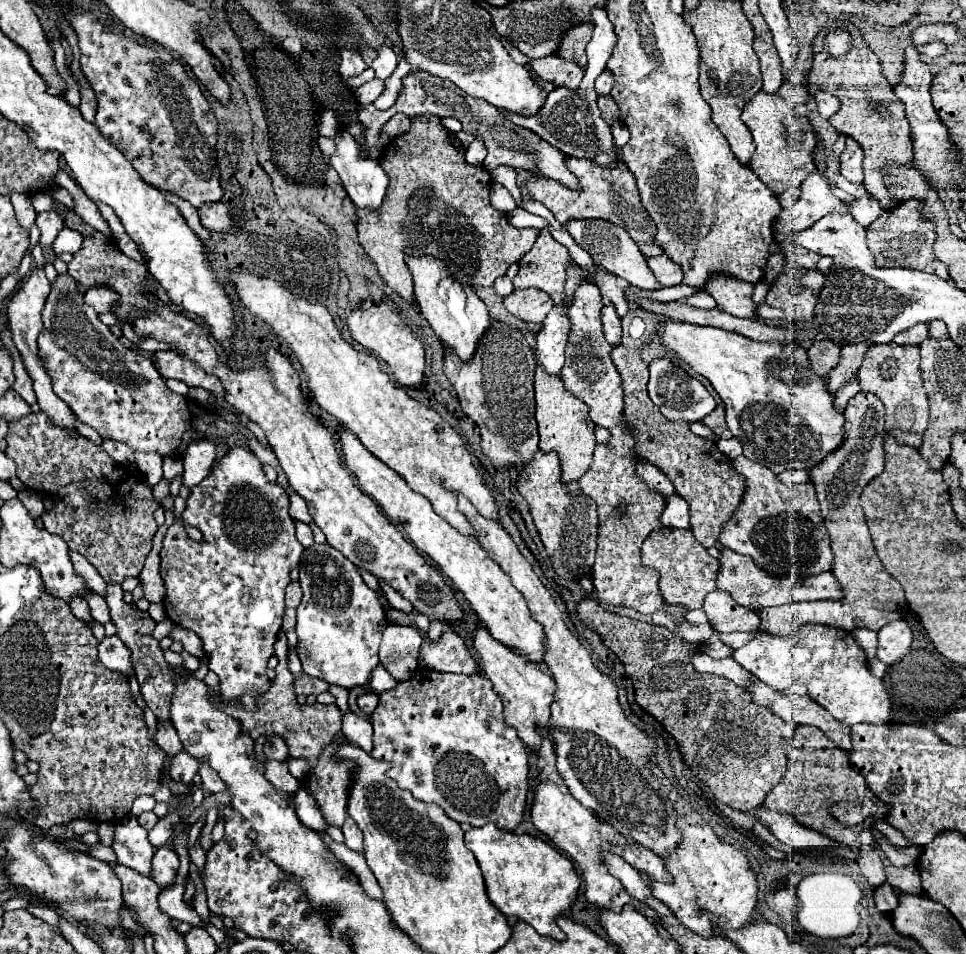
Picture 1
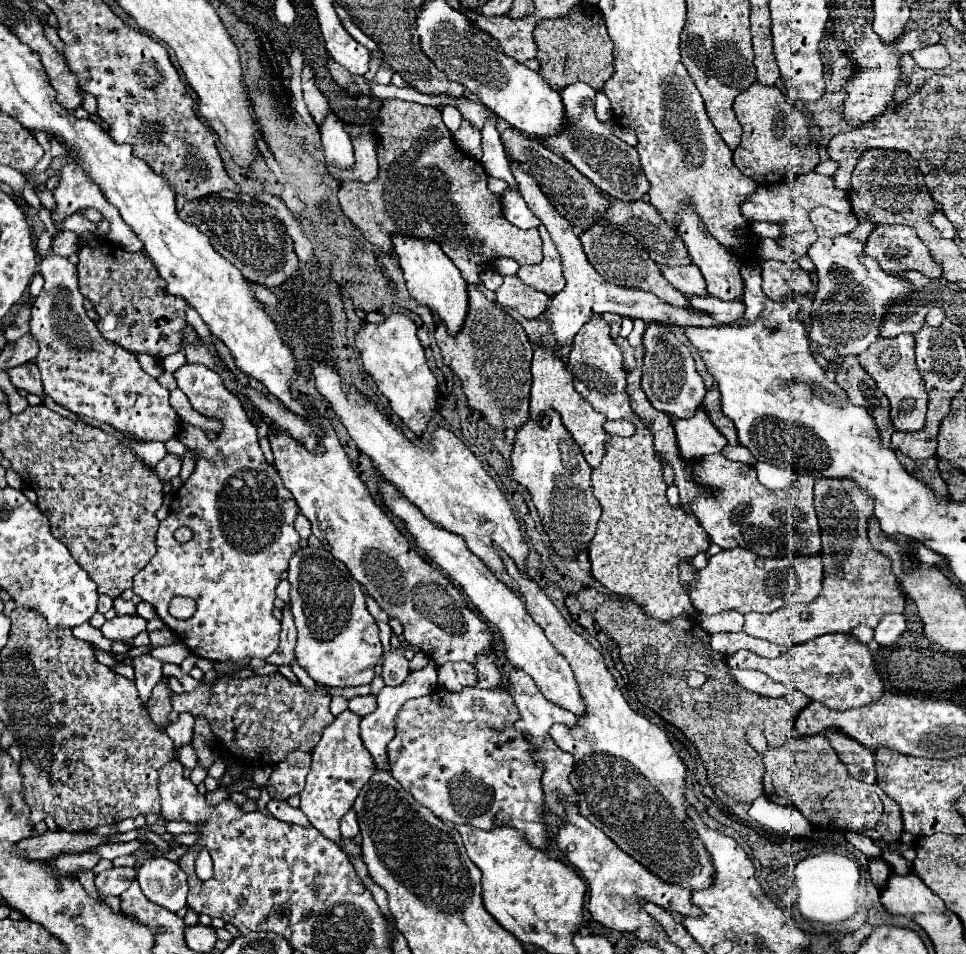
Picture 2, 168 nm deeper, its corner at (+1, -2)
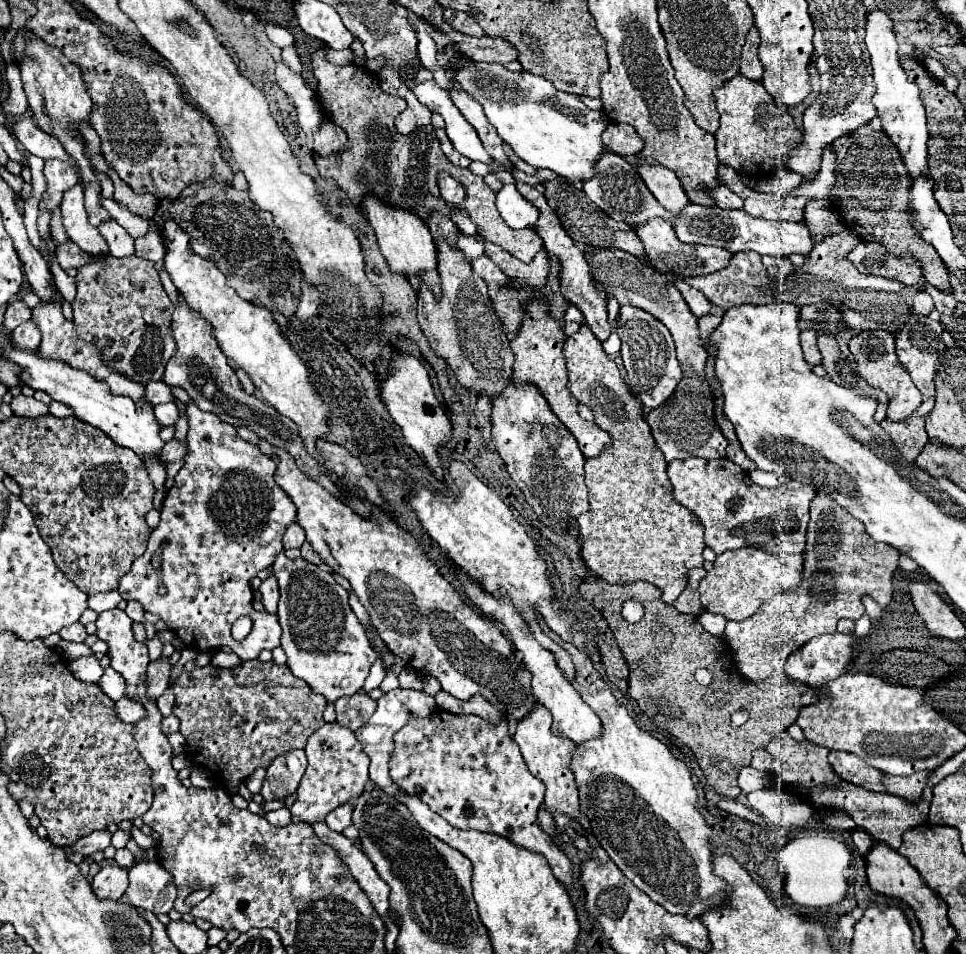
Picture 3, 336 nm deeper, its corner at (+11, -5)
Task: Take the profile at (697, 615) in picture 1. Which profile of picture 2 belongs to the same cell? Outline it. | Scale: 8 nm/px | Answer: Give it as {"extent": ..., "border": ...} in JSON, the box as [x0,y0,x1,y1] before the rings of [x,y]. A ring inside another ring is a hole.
{"extent":[689,548,823,614],"border":[[[733,548],[721,550],[709,558],[709,564],[697,572],[697,578],[689,586],[693,606],[703,614],[715,614],[723,610],[749,612],[775,612],[785,602],[811,602],[821,592],[823,566],[821,556],[803,558],[761,558],[751,550]]]}

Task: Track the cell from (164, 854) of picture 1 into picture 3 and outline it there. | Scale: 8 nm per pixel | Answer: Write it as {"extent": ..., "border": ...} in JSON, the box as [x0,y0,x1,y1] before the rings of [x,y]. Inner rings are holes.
{"extent":[125,861,175,915],"border":[[[157,861],[135,863],[129,869],[129,887],[125,897],[133,907],[141,907],[155,915],[169,913],[175,901],[173,877]]]}

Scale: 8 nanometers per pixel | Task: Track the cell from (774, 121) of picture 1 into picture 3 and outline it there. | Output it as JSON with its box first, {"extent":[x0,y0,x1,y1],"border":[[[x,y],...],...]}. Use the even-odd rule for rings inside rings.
{"extent":[715,75,803,179],"border":[[[743,75],[733,77],[729,83],[715,89],[715,105],[721,115],[721,125],[715,131],[717,157],[721,165],[733,167],[737,173],[763,179],[771,177],[781,167],[781,157],[801,145],[803,133],[795,127],[785,105],[777,103],[757,81],[749,81]]]}

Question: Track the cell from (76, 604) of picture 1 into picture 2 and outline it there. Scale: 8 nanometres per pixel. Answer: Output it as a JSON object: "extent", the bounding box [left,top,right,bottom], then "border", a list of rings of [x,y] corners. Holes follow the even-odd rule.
{"extent":[73,624,111,652],"border":[[[81,624],[81,626],[75,626],[73,628],[73,634],[77,636],[77,638],[81,638],[81,640],[89,640],[91,644],[95,644],[95,646],[99,646],[101,650],[105,650],[105,652],[111,652],[111,640],[107,640],[107,638],[103,638],[103,634],[97,630],[97,628],[93,628],[91,624]]]}

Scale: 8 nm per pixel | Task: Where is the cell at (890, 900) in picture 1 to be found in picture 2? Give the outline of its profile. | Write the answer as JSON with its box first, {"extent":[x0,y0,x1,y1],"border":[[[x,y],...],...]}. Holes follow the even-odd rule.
{"extent":[869,858,891,888],"border":[[[871,858],[869,860],[869,874],[871,874],[875,886],[883,888],[883,884],[887,882],[887,878],[891,874],[891,868],[887,866],[887,862],[883,858]]]}

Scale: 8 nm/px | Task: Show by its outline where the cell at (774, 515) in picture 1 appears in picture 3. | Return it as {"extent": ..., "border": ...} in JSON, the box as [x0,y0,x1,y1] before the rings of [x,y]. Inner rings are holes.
{"extent":[667,457,815,555],"border":[[[701,457],[673,461],[667,467],[667,475],[673,485],[675,501],[699,517],[705,527],[705,545],[717,555],[741,547],[759,547],[771,553],[805,551],[809,503],[815,497],[813,485],[789,479],[775,489],[765,489],[753,485],[747,471],[727,457],[711,461]]]}

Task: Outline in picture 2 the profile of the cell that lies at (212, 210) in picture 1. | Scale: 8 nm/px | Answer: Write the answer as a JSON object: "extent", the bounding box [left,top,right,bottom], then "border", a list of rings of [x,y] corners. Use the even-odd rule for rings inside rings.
{"extent":[179,190,299,290],"border":[[[231,190],[209,194],[199,200],[187,202],[179,210],[179,216],[185,222],[195,224],[207,238],[211,238],[213,248],[231,264],[235,264],[249,282],[277,290],[299,270],[293,240],[287,234],[285,224],[277,218],[275,210],[269,204],[259,202],[253,196]]]}

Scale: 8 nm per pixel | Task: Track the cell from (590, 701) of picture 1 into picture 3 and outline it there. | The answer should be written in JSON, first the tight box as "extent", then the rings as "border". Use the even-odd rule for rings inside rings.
{"extent":[537,619,729,919],"border":[[[537,619],[543,633],[549,635],[557,645],[561,645],[573,659],[575,679],[573,685],[579,691],[581,699],[599,715],[603,733],[597,739],[589,739],[575,747],[571,755],[571,771],[577,777],[577,789],[581,795],[581,811],[587,815],[591,833],[597,837],[601,847],[609,853],[609,857],[617,863],[627,879],[635,883],[641,891],[645,891],[655,903],[663,905],[669,913],[679,913],[689,919],[699,917],[703,911],[721,905],[729,893],[729,885],[713,873],[711,853],[713,847],[707,843],[711,829],[705,823],[703,815],[697,811],[697,791],[691,781],[691,773],[687,765],[677,759],[665,743],[639,729],[635,719],[627,713],[623,705],[613,697],[611,687],[601,679],[599,671],[593,667],[589,655],[579,651],[571,643],[561,641],[557,633],[553,633],[547,623]]]}

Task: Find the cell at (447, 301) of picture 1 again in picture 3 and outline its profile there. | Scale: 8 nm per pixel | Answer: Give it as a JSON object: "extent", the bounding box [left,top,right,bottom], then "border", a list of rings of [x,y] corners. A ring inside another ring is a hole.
{"extent":[365,197,441,299],"border":[[[373,197],[365,199],[365,213],[367,213],[369,225],[373,227],[377,235],[379,249],[383,257],[387,259],[391,271],[405,279],[415,277],[419,283],[425,283],[429,289],[433,289],[435,299],[441,299],[441,279],[437,273],[437,251],[435,251],[435,243],[429,233],[429,227],[417,215],[383,205],[381,201]]]}

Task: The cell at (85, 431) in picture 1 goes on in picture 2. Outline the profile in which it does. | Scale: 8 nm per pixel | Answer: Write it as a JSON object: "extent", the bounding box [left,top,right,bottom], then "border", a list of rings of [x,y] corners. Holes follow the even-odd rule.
{"extent":[7,362,43,396],"border":[[[25,362],[23,366],[17,366],[17,368],[7,370],[7,374],[9,374],[9,380],[11,380],[11,384],[13,384],[15,388],[33,392],[33,394],[37,394],[37,396],[43,396],[41,374],[39,374],[37,364],[33,364],[33,362]]]}

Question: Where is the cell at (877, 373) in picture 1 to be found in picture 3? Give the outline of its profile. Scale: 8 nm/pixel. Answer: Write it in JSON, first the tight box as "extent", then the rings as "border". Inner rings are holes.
{"extent":[849,331,921,421],"border":[[[865,331],[865,333],[857,333],[853,335],[849,349],[855,357],[857,363],[857,371],[859,375],[871,385],[871,387],[879,387],[887,393],[889,397],[889,409],[887,409],[887,419],[889,421],[905,421],[913,415],[913,411],[919,409],[921,405],[921,391],[913,385],[909,373],[905,371],[905,367],[899,363],[897,355],[895,355],[895,337],[887,331]]]}

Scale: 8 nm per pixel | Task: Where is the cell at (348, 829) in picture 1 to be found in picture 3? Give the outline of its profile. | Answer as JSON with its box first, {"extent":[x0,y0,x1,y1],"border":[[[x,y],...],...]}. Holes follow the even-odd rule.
{"extent":[325,803,353,833],"border":[[[345,803],[345,805],[337,807],[335,811],[331,811],[331,813],[327,815],[325,823],[329,825],[329,829],[341,833],[345,827],[351,825],[351,813],[353,813],[353,805],[351,805],[351,803]]]}

